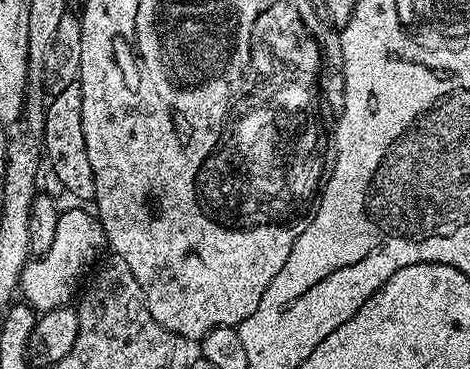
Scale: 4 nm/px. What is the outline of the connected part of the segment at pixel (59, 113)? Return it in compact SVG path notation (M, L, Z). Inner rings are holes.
M79 83L68 84L56 97L47 101L44 110L42 156L52 167L56 180L73 196L73 201L95 201L94 170L90 170L90 154L86 154L86 134L82 134L82 90Z

